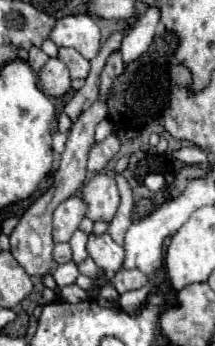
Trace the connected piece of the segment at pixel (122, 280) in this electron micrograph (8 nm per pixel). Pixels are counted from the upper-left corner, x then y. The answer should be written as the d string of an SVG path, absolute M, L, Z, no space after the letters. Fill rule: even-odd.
M120 270L112 280L110 284L122 294L122 292L128 292L128 290L136 290L140 288L142 284L146 282L146 274L140 272L140 270Z

